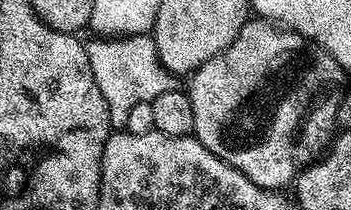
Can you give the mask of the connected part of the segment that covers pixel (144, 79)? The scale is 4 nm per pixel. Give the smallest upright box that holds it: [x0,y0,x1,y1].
[86,33,179,128]

